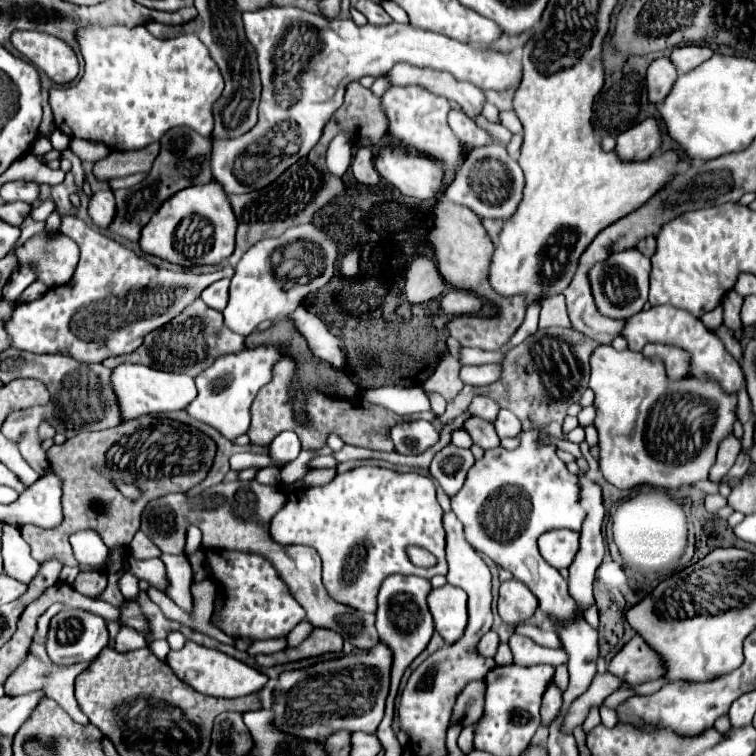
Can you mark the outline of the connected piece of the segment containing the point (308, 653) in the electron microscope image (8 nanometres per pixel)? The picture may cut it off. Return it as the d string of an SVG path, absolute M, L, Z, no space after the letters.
M315 628L313 634L301 646L291 648L291 650L305 650L305 658L317 658L323 654L341 652L343 650L343 638L337 632Z

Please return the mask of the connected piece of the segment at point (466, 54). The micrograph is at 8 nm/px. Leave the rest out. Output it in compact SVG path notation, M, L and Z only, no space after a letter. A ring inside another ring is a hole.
M293 6L245 12L242 21L246 38L257 52L263 92L255 128L239 138L213 142L213 176L223 184L227 194L251 192L249 182L253 190L261 190L277 180L287 170L285 166L303 158L319 142L323 126L343 104L345 86L349 82L363 76L385 76L397 62L417 68L447 70L455 78L467 80L481 90L503 92L517 86L521 80L521 62L511 54L493 50L491 46L463 44L411 24L391 22L389 26L357 26L353 20L327 20L321 14ZM259 182L263 182L263 186L259 186Z

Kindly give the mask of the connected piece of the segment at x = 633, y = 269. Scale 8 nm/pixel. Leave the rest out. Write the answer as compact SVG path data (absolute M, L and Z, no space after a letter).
M635 248L615 252L605 262L593 264L593 268L589 270L589 282L591 282L591 288L593 288L593 298L595 298L597 310L607 318L621 316L621 320L637 314L643 308L643 304L647 302L649 270L651 270L649 258L645 258Z

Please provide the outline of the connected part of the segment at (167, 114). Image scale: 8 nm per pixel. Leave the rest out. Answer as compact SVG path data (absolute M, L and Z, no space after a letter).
M87 26L77 30L77 42L85 60L83 78L77 86L49 90L55 124L69 138L103 142L111 150L127 152L157 142L177 126L213 130L213 104L223 92L223 78L197 36L159 40L145 26Z

